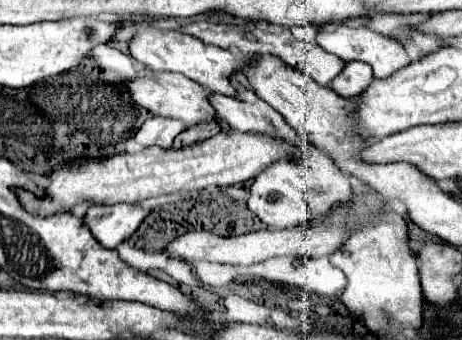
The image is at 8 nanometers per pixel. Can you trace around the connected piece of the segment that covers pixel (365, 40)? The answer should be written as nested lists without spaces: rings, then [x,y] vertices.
[[[326,23],[326,25],[320,27],[316,41],[322,49],[338,55],[344,61],[364,61],[364,63],[368,63],[374,69],[374,77],[390,77],[398,69],[412,63],[406,49],[396,39],[380,35],[380,33],[376,33],[368,27],[348,27],[348,25]]]

